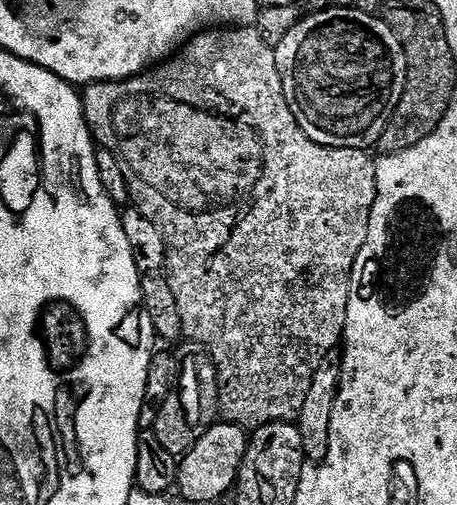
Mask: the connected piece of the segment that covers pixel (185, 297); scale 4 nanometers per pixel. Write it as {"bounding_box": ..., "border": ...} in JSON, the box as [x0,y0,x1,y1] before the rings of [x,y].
{"bounding_box":[83,28,377,432],"border":[[[210,28],[210,29],[208,29],[208,30],[206,30],[206,31],[204,31],[204,32],[202,32],[202,33],[200,33],[200,34],[196,34],[196,35],[195,35],[195,36],[194,36],[194,37],[193,37],[193,39],[191,39],[191,40],[190,40],[190,41],[189,41],[189,42],[186,42],[186,43],[185,43],[185,45],[184,45],[184,46],[182,46],[182,47],[181,47],[181,49],[180,49],[180,50],[178,50],[178,51],[177,51],[177,53],[176,53],[176,54],[174,54],[174,55],[173,55],[173,57],[172,57],[172,58],[170,58],[170,59],[168,59],[168,60],[166,60],[166,61],[164,61],[164,62],[162,62],[162,63],[161,63],[161,65],[159,65],[159,66],[154,66],[154,67],[152,67],[152,68],[150,68],[150,69],[148,69],[148,70],[146,70],[146,71],[145,71],[145,73],[143,73],[143,74],[139,74],[139,75],[137,75],[137,77],[136,77],[136,78],[126,78],[126,79],[125,79],[125,81],[123,81],[123,82],[90,82],[90,83],[89,83],[89,85],[88,85],[88,86],[86,86],[86,87],[84,87],[84,90],[83,90],[83,105],[84,105],[84,108],[85,108],[85,124],[86,124],[86,126],[88,126],[88,127],[89,127],[89,132],[90,132],[90,134],[92,134],[92,136],[93,136],[93,141],[94,141],[94,143],[96,143],[96,145],[97,145],[97,146],[98,146],[98,147],[100,147],[100,149],[102,149],[102,150],[109,150],[109,151],[111,151],[111,153],[113,153],[113,155],[114,155],[114,156],[116,156],[116,158],[118,158],[118,159],[119,159],[119,160],[120,160],[120,161],[121,161],[121,167],[122,167],[122,168],[123,168],[123,176],[127,176],[127,184],[128,184],[128,185],[129,185],[129,197],[130,197],[130,199],[131,199],[131,202],[132,202],[132,205],[133,205],[133,206],[134,206],[134,207],[136,207],[136,209],[138,209],[138,210],[141,210],[141,211],[142,211],[142,212],[143,212],[143,216],[147,216],[147,220],[151,220],[151,221],[152,221],[152,222],[153,222],[153,223],[155,223],[155,224],[156,224],[156,225],[157,225],[157,227],[158,227],[158,228],[159,228],[159,232],[160,232],[160,233],[161,233],[161,235],[162,235],[162,236],[163,236],[163,240],[164,240],[164,241],[165,241],[165,270],[166,270],[166,271],[167,271],[167,277],[168,277],[168,280],[169,280],[169,283],[170,283],[170,284],[171,284],[171,292],[175,292],[175,300],[176,300],[176,301],[177,301],[177,303],[178,303],[178,304],[179,304],[179,316],[180,316],[180,317],[181,317],[181,332],[182,332],[182,335],[184,335],[184,337],[185,337],[185,338],[186,338],[186,339],[187,339],[187,338],[188,338],[188,337],[189,337],[189,338],[190,338],[190,340],[191,340],[191,341],[190,341],[190,343],[193,343],[193,344],[196,344],[196,345],[199,345],[199,346],[203,346],[203,347],[205,347],[205,351],[207,351],[207,353],[208,353],[208,354],[209,354],[209,355],[211,355],[211,357],[213,357],[213,362],[214,362],[214,364],[216,364],[216,365],[217,365],[217,383],[218,383],[218,384],[219,384],[219,414],[220,414],[220,417],[221,417],[221,418],[222,418],[222,419],[224,419],[224,421],[227,421],[227,422],[230,422],[230,423],[231,423],[231,424],[235,424],[235,425],[236,425],[236,426],[243,426],[243,427],[245,427],[245,429],[246,429],[246,431],[249,431],[249,432],[252,432],[252,431],[254,431],[254,430],[258,430],[258,428],[260,428],[260,427],[261,427],[261,426],[262,426],[262,425],[263,425],[263,424],[271,424],[271,423],[272,423],[272,422],[284,422],[284,421],[286,421],[286,420],[293,420],[293,419],[296,419],[296,417],[297,417],[297,414],[298,414],[298,412],[299,412],[299,411],[300,411],[300,410],[301,410],[301,409],[302,409],[302,408],[303,408],[303,400],[307,400],[307,392],[308,392],[308,391],[309,391],[309,389],[311,389],[311,380],[312,380],[312,379],[313,379],[313,377],[314,377],[314,376],[315,376],[315,368],[319,368],[319,364],[323,364],[323,360],[324,360],[324,359],[325,359],[325,357],[326,357],[326,356],[327,356],[327,355],[329,355],[329,354],[331,354],[331,353],[334,353],[334,351],[336,351],[336,350],[337,350],[337,349],[338,349],[338,347],[340,347],[340,346],[341,346],[341,345],[342,345],[342,342],[343,342],[343,339],[344,339],[344,336],[345,336],[345,321],[346,321],[346,320],[347,320],[347,300],[348,300],[348,299],[349,299],[349,281],[350,281],[350,280],[351,280],[351,272],[352,272],[352,271],[353,271],[353,265],[354,265],[354,264],[355,264],[355,260],[356,260],[356,259],[357,259],[357,257],[358,257],[358,256],[359,256],[359,252],[360,252],[360,251],[361,251],[361,249],[362,249],[362,248],[363,248],[363,244],[362,244],[362,242],[361,242],[361,234],[367,234],[367,232],[368,232],[368,231],[369,231],[369,225],[370,225],[370,224],[371,224],[371,212],[372,212],[372,211],[373,211],[373,205],[374,205],[374,204],[375,204],[375,196],[376,196],[376,195],[377,195],[377,163],[376,163],[376,161],[374,161],[374,159],[373,159],[373,158],[372,158],[372,157],[371,157],[371,158],[370,158],[370,159],[369,159],[369,158],[368,158],[368,156],[367,156],[367,155],[368,155],[368,153],[366,153],[366,151],[365,151],[365,150],[356,150],[356,149],[355,149],[355,148],[331,148],[331,147],[330,147],[330,146],[324,146],[324,145],[323,145],[323,144],[319,144],[319,143],[318,143],[318,142],[316,142],[316,141],[315,141],[315,140],[311,140],[311,139],[310,139],[310,138],[309,138],[309,137],[308,137],[308,136],[307,136],[307,132],[303,132],[303,128],[302,128],[302,127],[301,127],[301,125],[300,125],[300,124],[298,124],[298,123],[297,123],[297,121],[296,121],[296,120],[295,120],[295,116],[294,116],[294,115],[293,115],[293,113],[292,113],[292,112],[291,112],[291,108],[290,108],[290,107],[289,107],[289,105],[288,105],[288,104],[287,104],[287,96],[286,96],[286,95],[285,95],[285,93],[284,93],[284,92],[283,92],[283,80],[282,80],[282,79],[281,79],[281,77],[280,77],[280,76],[279,76],[279,68],[278,68],[278,67],[277,67],[277,52],[276,52],[276,49],[273,49],[273,48],[271,48],[271,47],[268,47],[268,46],[267,46],[267,44],[265,44],[265,43],[264,43],[264,42],[263,42],[263,39],[262,39],[262,37],[261,37],[261,35],[260,35],[260,32],[259,32],[259,31],[258,31],[258,30],[257,30],[257,29],[256,29],[256,28]]]}

